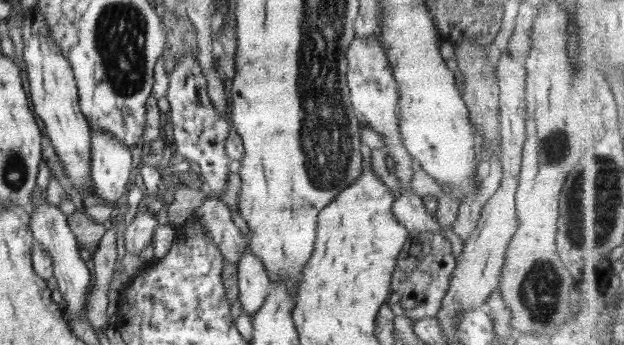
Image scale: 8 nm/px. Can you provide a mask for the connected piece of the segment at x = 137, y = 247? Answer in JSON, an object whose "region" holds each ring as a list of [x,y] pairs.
{"region":[[[143,210],[138,211],[132,223],[128,223],[123,232],[125,250],[134,256],[139,256],[140,252],[151,244],[156,225],[158,220],[153,214]]]}

